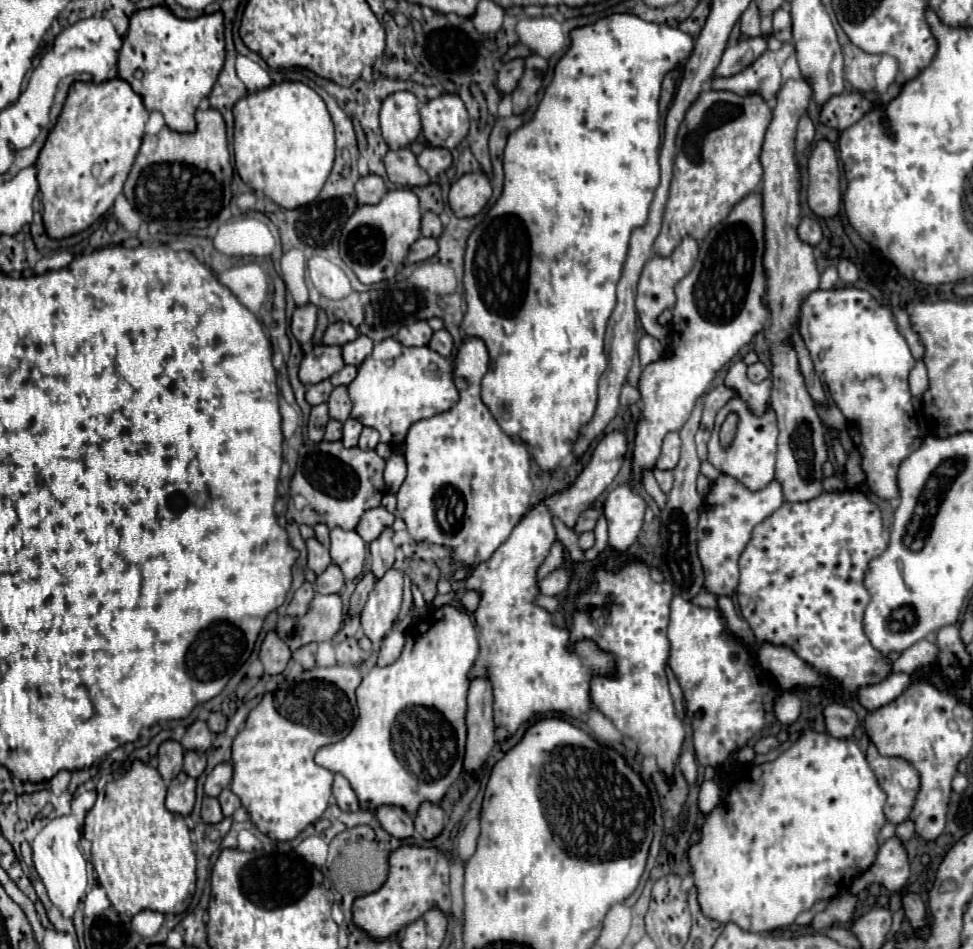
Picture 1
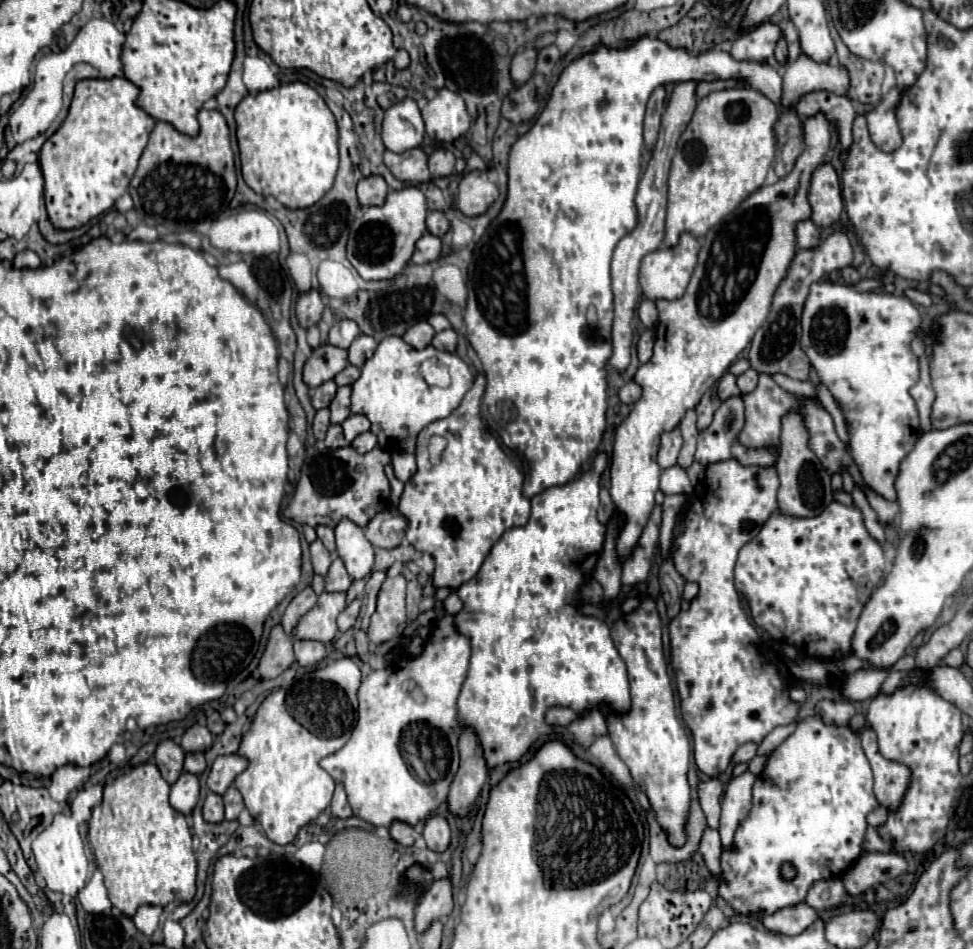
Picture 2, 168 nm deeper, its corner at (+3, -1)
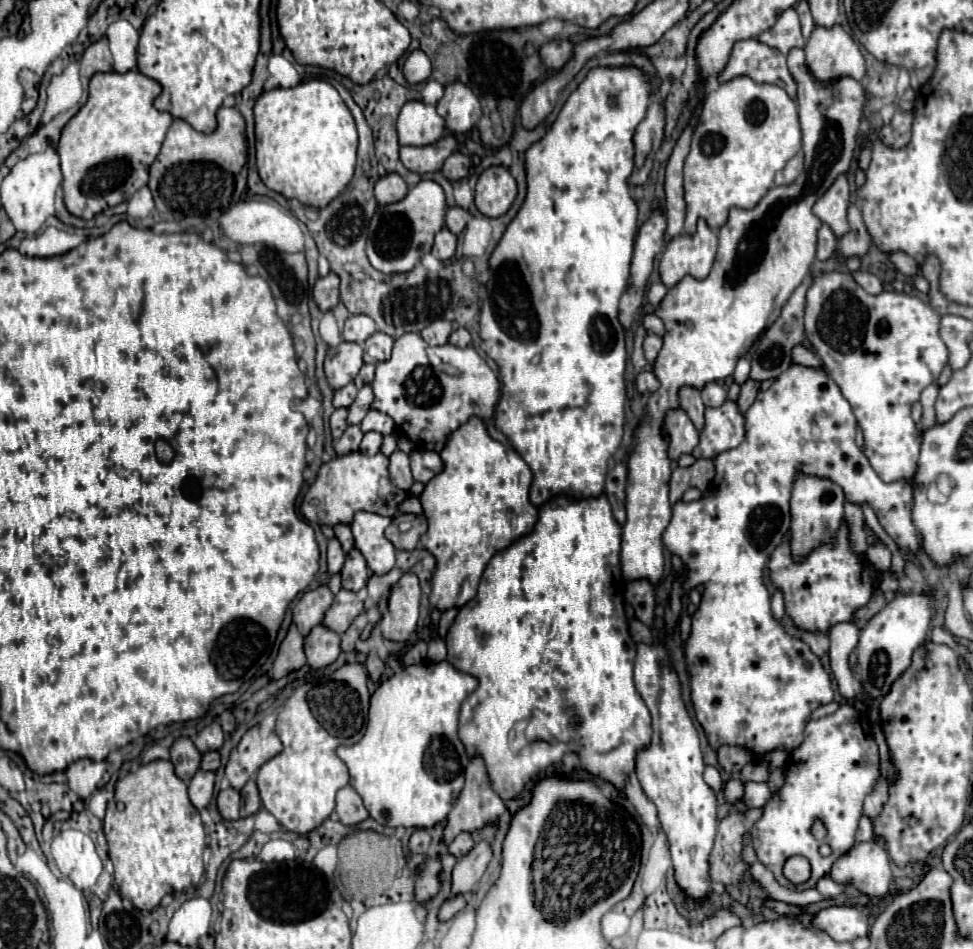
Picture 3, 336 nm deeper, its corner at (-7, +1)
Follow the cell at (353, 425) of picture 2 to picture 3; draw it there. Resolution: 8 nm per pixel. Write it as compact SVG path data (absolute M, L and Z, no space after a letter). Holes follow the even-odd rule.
M369 410L367 412L367 416L365 416L365 420L361 422L361 430L363 432L371 432L371 430L375 430L375 432L379 432L379 434L395 434L395 422L393 422L393 418L391 416L387 416L387 414L381 414L381 412L377 412L377 410Z

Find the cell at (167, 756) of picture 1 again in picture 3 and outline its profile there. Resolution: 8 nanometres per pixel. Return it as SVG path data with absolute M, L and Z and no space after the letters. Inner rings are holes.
M179 738L171 746L171 762L175 766L175 774L183 782L189 782L193 774L199 770L201 752L195 748L195 744L189 738Z

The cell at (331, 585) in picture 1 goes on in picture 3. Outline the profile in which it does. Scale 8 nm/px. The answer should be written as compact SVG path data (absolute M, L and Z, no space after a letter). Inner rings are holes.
M353 548L347 554L345 566L341 570L341 578L343 578L343 588L351 590L351 592L359 592L367 584L367 578L369 578L367 562L357 548Z

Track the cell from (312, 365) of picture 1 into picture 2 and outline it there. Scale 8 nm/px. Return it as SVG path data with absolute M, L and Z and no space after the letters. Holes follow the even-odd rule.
M323 344L313 350L311 358L305 362L303 368L303 382L309 388L317 388L327 380L333 380L347 366L347 350Z

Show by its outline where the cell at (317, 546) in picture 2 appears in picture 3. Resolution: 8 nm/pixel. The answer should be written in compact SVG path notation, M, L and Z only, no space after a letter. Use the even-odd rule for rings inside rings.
M337 538L329 540L327 546L327 564L329 564L329 574L337 574L343 568L345 562L345 552L341 550L341 544Z

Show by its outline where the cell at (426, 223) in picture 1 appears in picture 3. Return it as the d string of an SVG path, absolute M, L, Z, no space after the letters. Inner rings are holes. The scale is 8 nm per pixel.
M455 206L455 208L449 208L449 210L447 210L447 214L445 214L445 226L447 226L453 234L461 234L463 228L467 226L467 222L469 222L471 218L473 218L473 216L471 216L467 210Z

